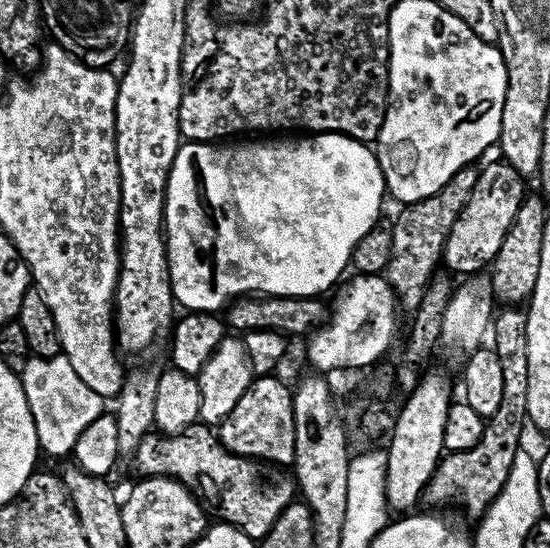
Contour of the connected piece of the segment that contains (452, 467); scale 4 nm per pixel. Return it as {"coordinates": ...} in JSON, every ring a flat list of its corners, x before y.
{"coordinates":[[488,422,484,425,484,433,482,434,482,438,475,446,473,446,470,450,466,450,465,452,448,452,447,455,441,459,440,465,436,468,435,474,430,478,430,482,424,488,424,495,422,497,423,503,426,505,429,504,429,509,436,510,439,504,461,504,462,507,465,508,466,511,469,512,473,518,479,518,483,516,484,512,489,508,492,504,492,499,500,493,502,490,502,486,506,482,506,478,508,477,508,471,510,470,510,466,514,462,514,458,517,454,522,451,522,444,520,444,520,435,523,434,524,428,520,424,492,424,496,422]]}

